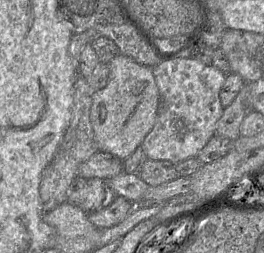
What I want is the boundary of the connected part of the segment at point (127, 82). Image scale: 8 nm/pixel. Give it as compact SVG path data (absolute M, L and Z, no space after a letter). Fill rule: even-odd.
M116 55L109 62L109 68L106 86L95 91L92 96L90 121L98 151L125 160L142 144L156 122L159 90L153 67L140 65L126 55Z

